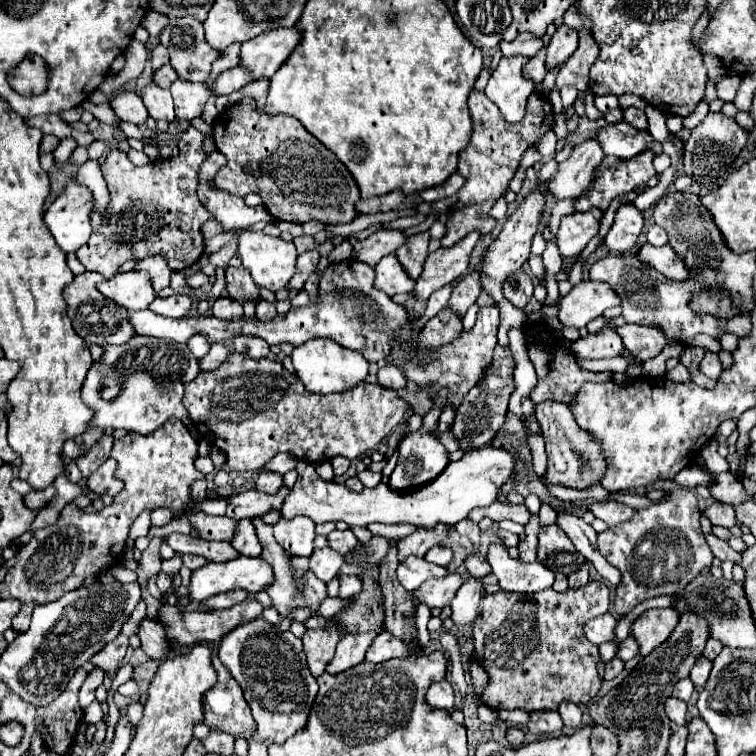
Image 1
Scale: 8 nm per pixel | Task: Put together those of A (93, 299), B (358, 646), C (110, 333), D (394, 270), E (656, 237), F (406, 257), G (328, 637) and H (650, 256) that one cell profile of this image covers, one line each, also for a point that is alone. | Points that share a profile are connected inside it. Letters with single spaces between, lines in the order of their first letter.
A C
B
D
E
F
G
H

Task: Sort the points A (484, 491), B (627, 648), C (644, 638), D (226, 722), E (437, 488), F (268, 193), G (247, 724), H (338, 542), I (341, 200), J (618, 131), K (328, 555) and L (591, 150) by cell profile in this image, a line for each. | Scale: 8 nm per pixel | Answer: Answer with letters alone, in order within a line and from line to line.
A E
B
C
D G
F I
H
J
K
L

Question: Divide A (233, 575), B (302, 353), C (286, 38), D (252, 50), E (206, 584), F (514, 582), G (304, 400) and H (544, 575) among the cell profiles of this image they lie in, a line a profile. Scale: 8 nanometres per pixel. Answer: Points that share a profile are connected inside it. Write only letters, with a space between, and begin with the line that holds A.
A E
B
C D
F H
G

